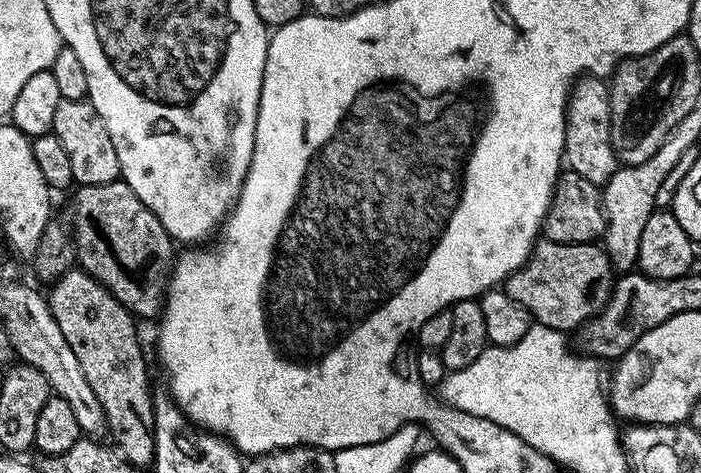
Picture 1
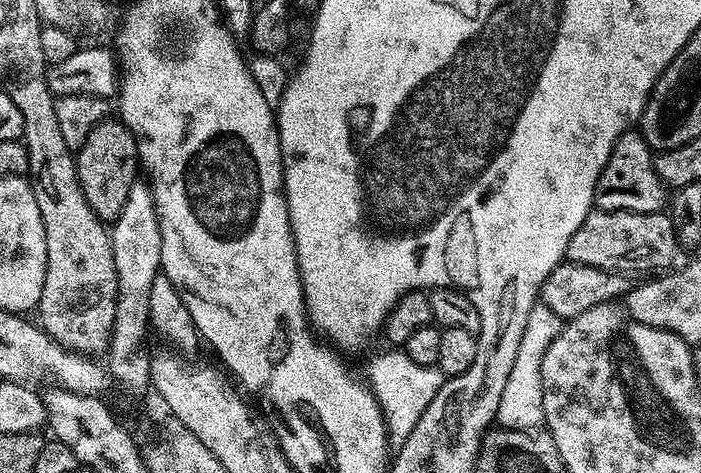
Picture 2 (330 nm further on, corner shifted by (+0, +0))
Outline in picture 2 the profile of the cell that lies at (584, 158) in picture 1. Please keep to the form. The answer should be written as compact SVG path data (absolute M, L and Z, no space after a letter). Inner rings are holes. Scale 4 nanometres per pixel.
M629 130L616 139L610 158L596 183L594 204L602 212L659 212L665 207L666 189L652 161L654 152L639 131Z

